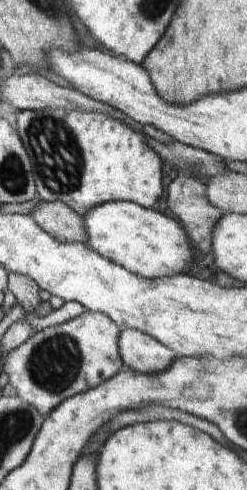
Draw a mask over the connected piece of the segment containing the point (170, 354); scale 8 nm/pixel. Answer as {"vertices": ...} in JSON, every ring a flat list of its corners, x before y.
{"vertices":[[121,330,118,344,124,366,145,375,166,372,177,358,172,349,139,330]]}

